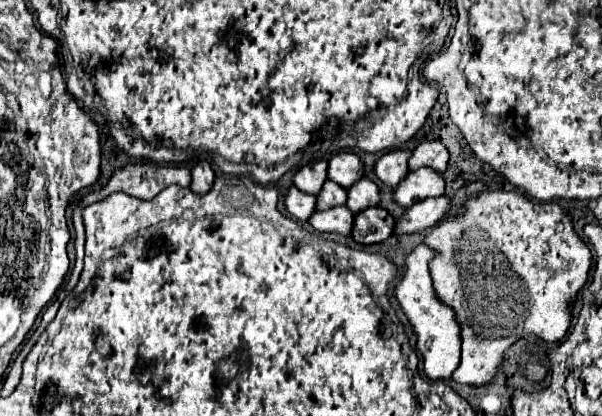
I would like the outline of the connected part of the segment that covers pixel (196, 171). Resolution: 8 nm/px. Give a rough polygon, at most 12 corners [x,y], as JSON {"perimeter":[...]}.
{"perimeter":[[208,162],[192,168],[190,190],[204,196],[216,174]]}

